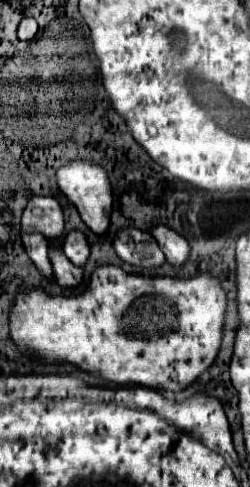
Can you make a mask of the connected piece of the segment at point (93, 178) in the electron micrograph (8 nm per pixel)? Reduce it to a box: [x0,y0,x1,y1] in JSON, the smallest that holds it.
[57,160,111,236]

